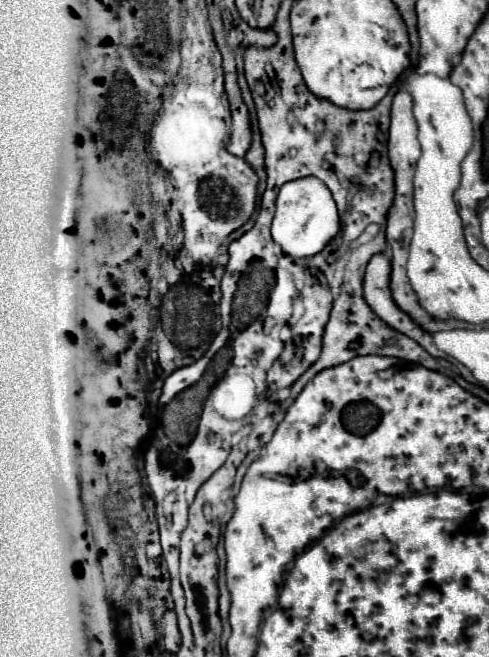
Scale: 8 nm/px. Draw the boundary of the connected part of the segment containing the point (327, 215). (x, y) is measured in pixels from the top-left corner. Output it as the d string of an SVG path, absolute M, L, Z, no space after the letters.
M300 178L286 182L280 188L278 200L276 200L276 214L272 222L272 238L284 254L296 256L296 258L308 258L324 250L324 246L338 234L340 222L334 198L324 182L318 178Z

